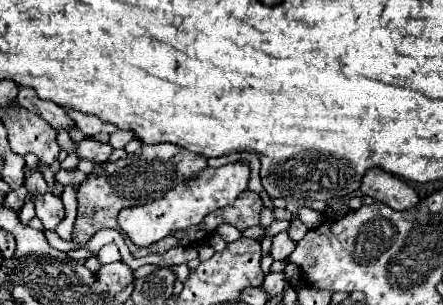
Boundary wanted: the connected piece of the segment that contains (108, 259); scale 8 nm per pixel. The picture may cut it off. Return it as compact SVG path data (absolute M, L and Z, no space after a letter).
M109 243L104 245L97 254L101 265L121 261L121 255L116 245Z

